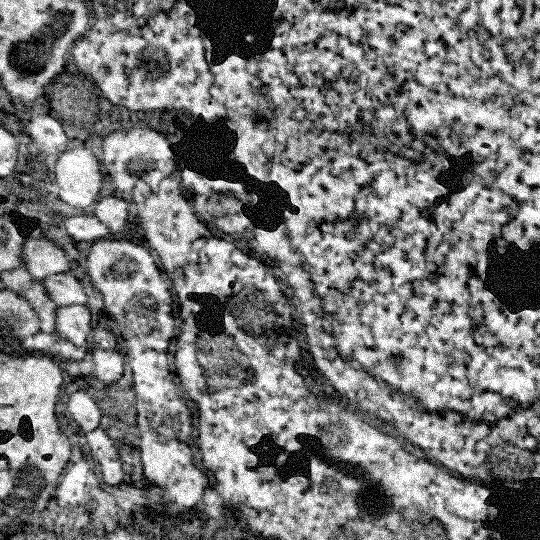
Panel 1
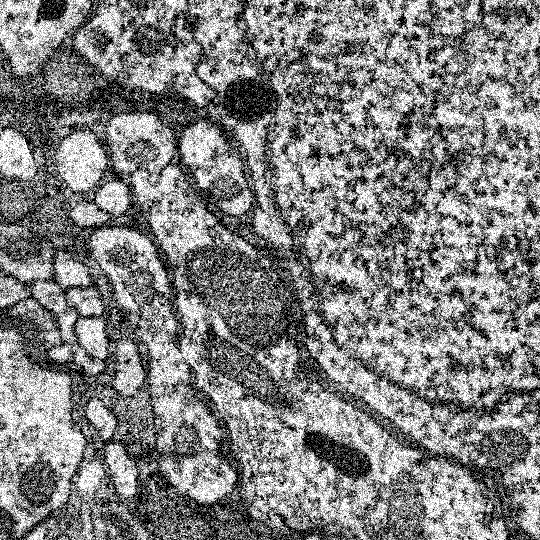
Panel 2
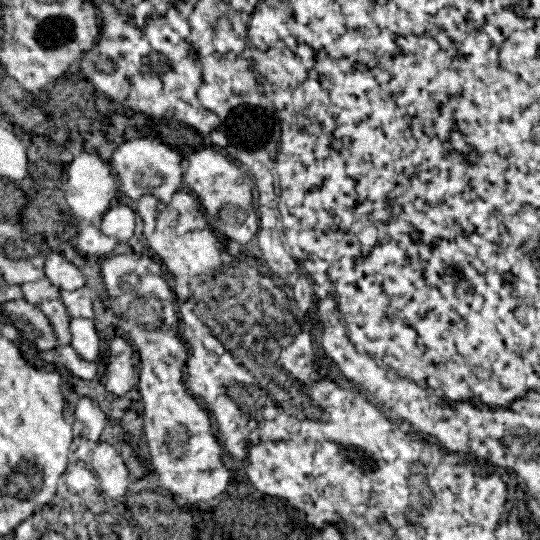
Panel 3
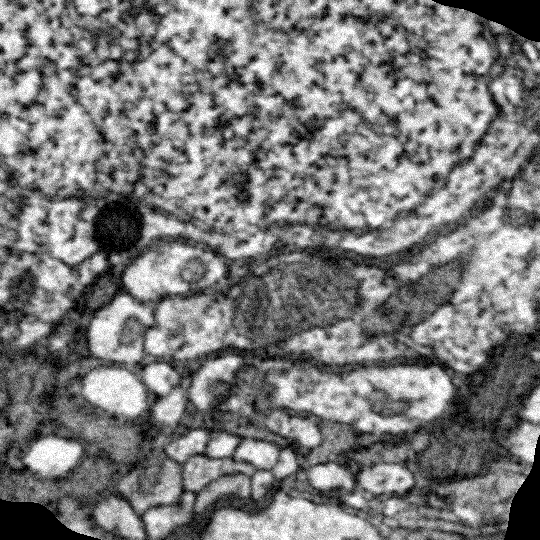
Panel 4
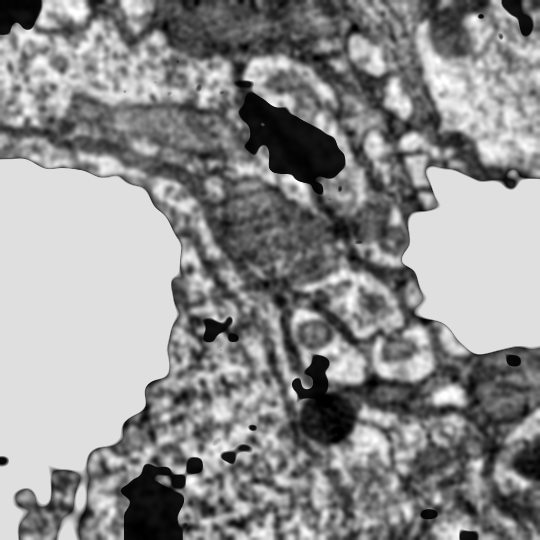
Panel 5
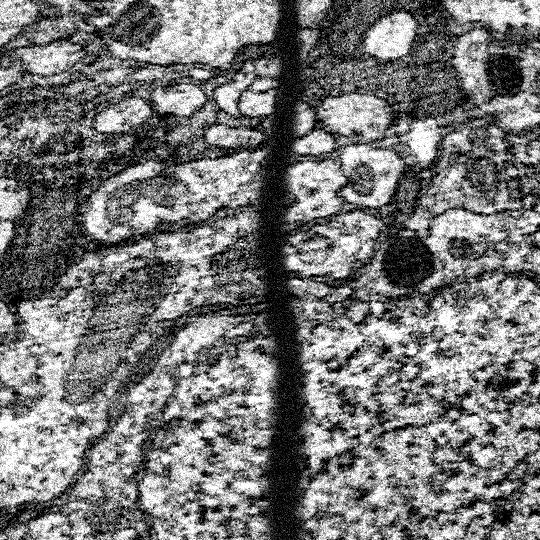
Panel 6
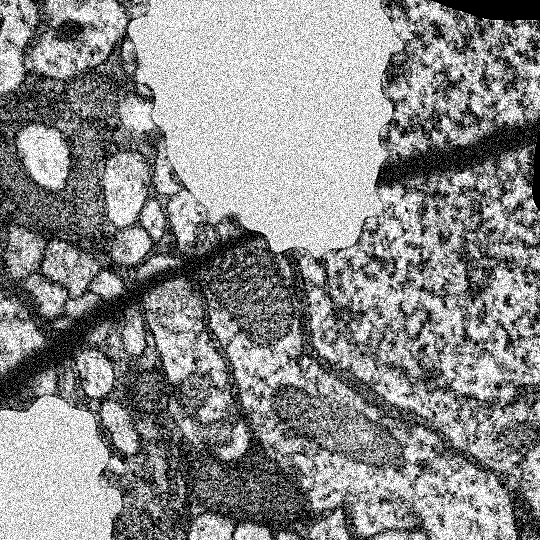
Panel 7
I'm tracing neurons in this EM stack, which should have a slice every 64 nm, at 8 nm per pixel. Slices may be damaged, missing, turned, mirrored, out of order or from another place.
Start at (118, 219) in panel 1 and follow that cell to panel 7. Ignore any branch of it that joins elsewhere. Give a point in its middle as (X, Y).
(151, 217)

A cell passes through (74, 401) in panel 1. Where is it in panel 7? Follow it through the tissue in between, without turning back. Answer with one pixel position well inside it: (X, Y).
(96, 370)

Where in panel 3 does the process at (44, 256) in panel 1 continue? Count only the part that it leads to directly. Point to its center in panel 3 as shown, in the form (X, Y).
(68, 276)

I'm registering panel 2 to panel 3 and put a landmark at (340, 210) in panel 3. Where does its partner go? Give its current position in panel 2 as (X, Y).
(338, 183)

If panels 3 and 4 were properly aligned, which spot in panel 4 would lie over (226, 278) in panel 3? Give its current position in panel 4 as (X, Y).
(250, 303)

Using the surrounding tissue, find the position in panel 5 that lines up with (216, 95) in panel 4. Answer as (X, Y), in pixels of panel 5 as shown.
(163, 418)

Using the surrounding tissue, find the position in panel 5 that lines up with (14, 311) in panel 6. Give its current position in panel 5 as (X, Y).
(148, 32)

